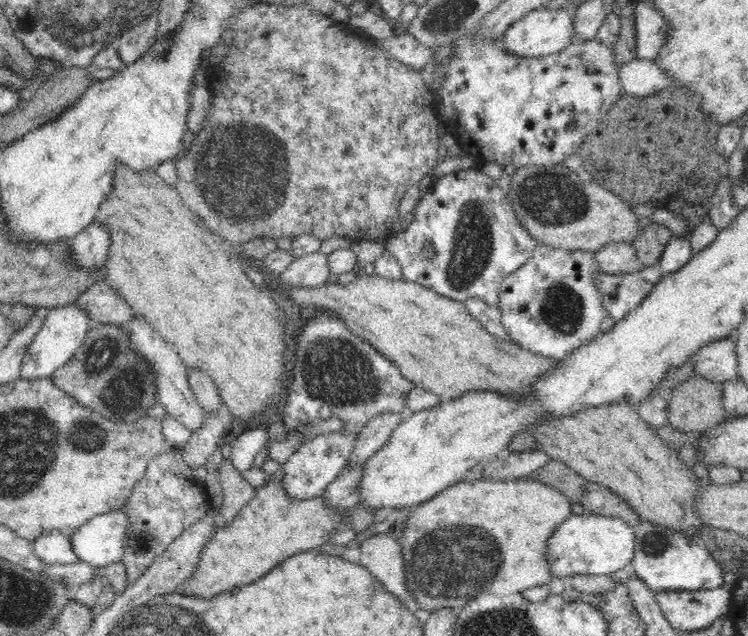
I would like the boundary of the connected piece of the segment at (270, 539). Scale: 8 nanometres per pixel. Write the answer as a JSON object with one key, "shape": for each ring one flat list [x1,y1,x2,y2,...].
{"shape":[[271,477,271,480,257,488,256,496,238,512,232,524,222,527,221,523,216,527,215,533,201,550,196,570,178,591,181,594,198,596,198,598,214,598,216,594,250,584,256,578,268,574,268,570,278,566,284,559,301,552,320,550,320,546,328,543,329,536,336,529,349,526,348,521,342,521,345,515,342,508,341,511,338,508,329,508,323,496,310,498,310,500,290,498,284,490,283,481]]}

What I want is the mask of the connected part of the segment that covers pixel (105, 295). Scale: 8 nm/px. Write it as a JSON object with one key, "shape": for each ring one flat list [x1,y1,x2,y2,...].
{"shape":[[100,281,88,287,78,297,76,304,97,324,108,323,122,327,135,315,112,287]]}

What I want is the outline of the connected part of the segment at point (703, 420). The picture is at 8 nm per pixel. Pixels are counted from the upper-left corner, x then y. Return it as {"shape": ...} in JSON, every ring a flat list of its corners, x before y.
{"shape":[[697,374,672,389,668,422,684,433,701,435,726,420,720,383,703,381]]}

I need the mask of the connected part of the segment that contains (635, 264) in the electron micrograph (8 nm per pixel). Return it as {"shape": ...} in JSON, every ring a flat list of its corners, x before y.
{"shape":[[630,242,610,243,596,252,596,268,602,273,630,274,642,270,643,267,637,258,636,249]]}

